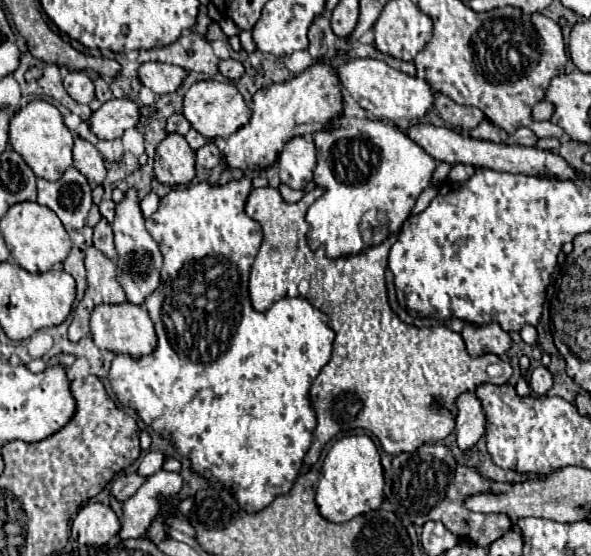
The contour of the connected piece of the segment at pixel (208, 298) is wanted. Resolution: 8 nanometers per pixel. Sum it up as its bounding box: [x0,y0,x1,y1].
[110,177,334,513]

